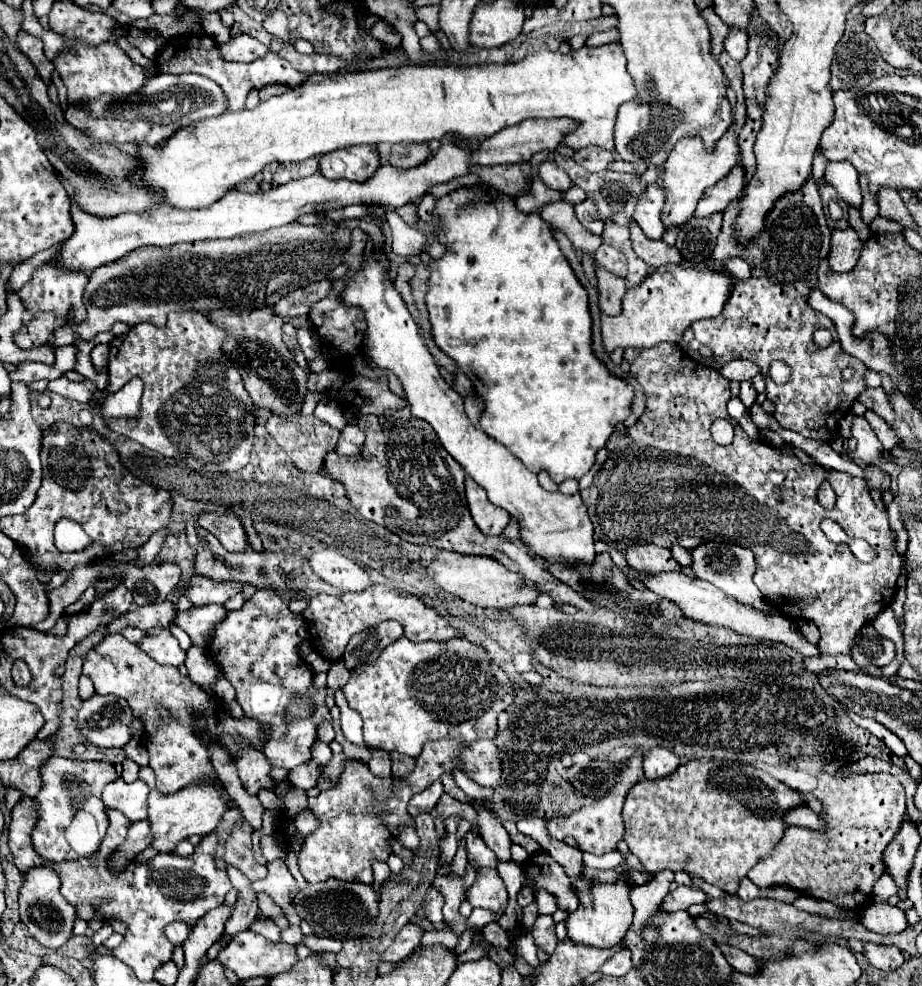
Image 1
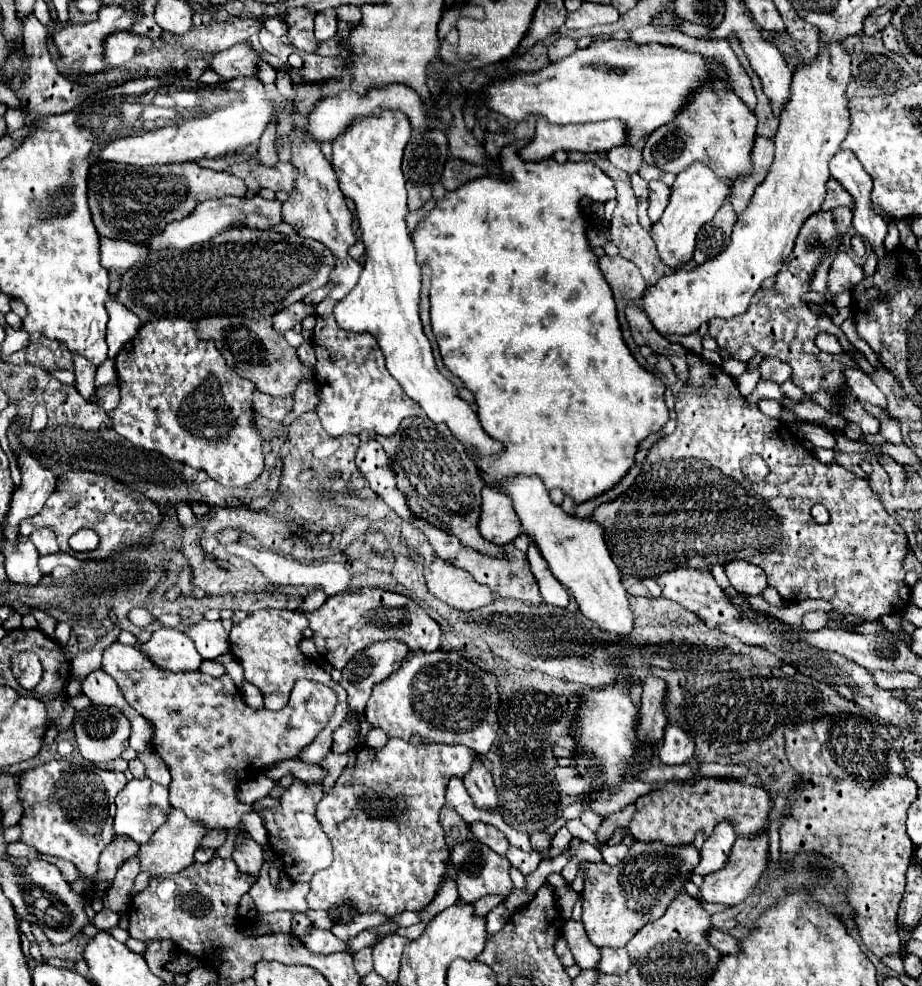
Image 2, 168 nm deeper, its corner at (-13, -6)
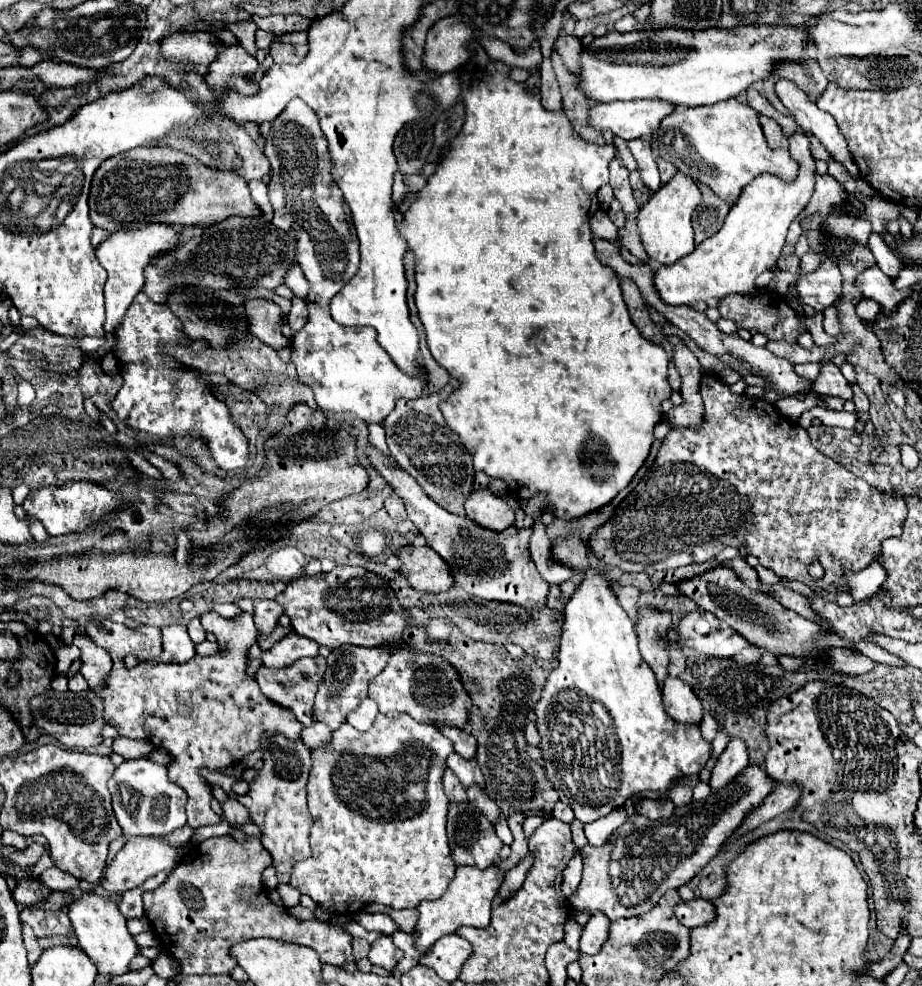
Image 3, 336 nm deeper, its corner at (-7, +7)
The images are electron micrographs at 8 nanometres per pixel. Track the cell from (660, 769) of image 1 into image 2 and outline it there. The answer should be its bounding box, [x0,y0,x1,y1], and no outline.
[658,722,694,766]

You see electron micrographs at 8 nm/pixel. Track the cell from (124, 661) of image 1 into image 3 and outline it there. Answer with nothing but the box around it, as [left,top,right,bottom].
[86,611,302,827]

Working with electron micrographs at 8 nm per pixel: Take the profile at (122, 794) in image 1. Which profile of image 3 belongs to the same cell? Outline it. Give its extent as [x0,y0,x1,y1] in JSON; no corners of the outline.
[108,759,186,837]

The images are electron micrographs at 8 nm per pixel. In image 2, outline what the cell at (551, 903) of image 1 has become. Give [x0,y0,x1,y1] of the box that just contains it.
[580,842,700,948]

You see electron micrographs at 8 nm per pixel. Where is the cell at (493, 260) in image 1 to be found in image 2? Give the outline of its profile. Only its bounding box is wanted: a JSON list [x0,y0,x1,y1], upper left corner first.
[412,144,668,504]

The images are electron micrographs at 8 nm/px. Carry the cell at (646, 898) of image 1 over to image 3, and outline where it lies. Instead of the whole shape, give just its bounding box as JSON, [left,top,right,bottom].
[710,739,748,793]

